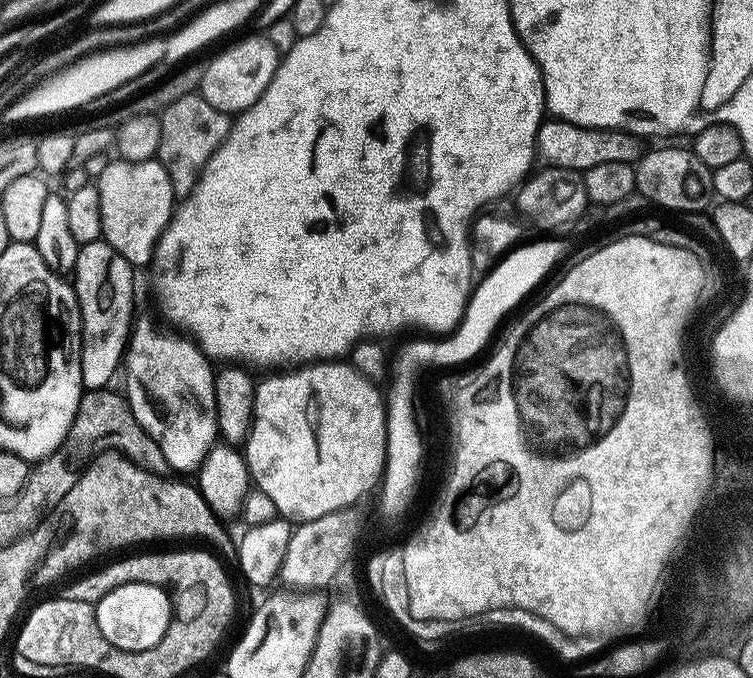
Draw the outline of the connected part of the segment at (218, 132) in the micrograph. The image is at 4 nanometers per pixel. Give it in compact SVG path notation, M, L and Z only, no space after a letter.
M193 94L178 98L178 102L166 106L163 112L159 113L159 117L162 138L158 142L156 156L170 178L173 197L183 198L192 192L196 179L208 164L208 159L217 152L220 143L227 138L230 116L229 113L210 106L210 102L206 102L204 96Z

